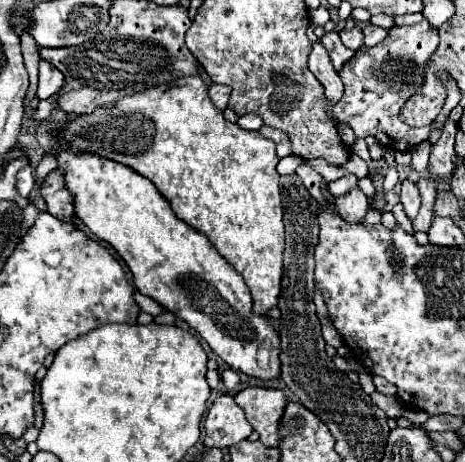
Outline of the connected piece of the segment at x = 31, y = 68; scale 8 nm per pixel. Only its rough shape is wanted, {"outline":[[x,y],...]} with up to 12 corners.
{"outline":[[23,31],[21,51],[29,71],[27,97],[37,91],[37,67],[39,53],[33,37]]}

